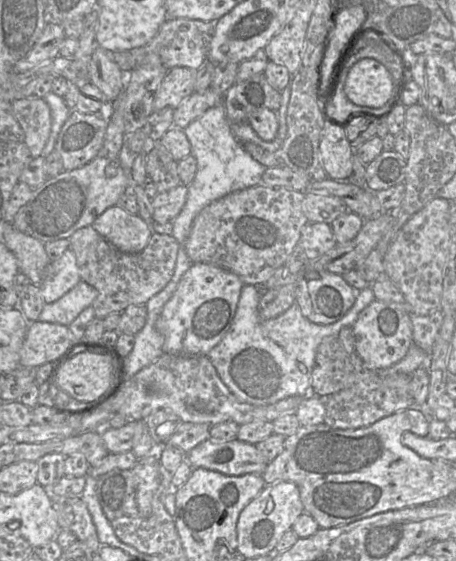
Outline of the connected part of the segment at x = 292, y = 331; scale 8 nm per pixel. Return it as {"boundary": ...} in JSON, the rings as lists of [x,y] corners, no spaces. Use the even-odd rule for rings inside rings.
{"boundary":[[[243,285],[237,309],[232,323],[222,337],[208,353],[207,357],[217,371],[218,376],[228,389],[241,401],[254,405],[268,405],[289,396],[302,397],[312,393],[311,373],[315,363],[316,351],[326,337],[338,337],[343,327],[350,327],[355,323],[359,313],[375,300],[370,287],[357,291],[352,307],[338,321],[331,324],[316,324],[303,316],[298,303],[293,304],[282,314],[271,319],[262,319],[258,313],[258,303],[261,291],[255,285]]]}

